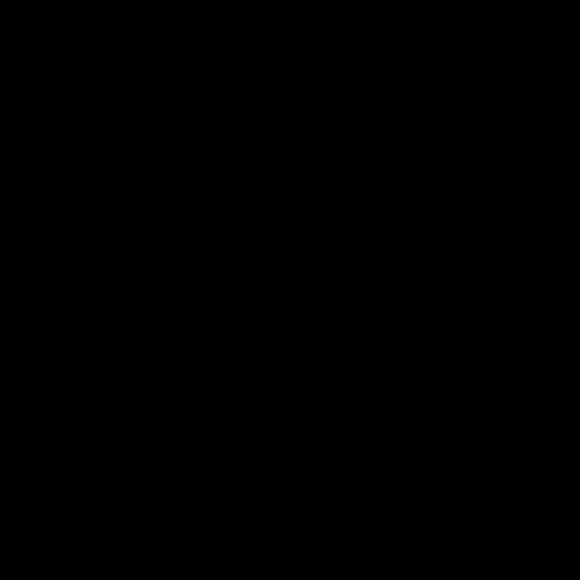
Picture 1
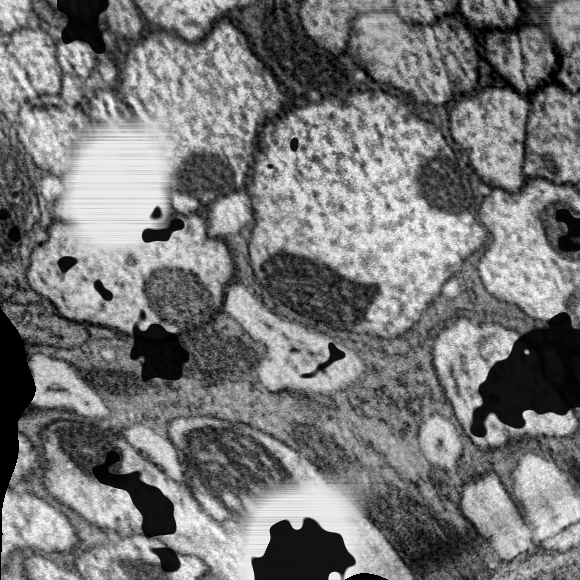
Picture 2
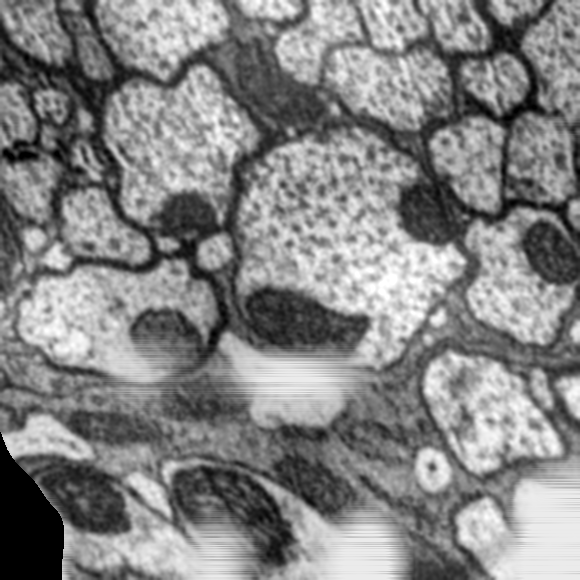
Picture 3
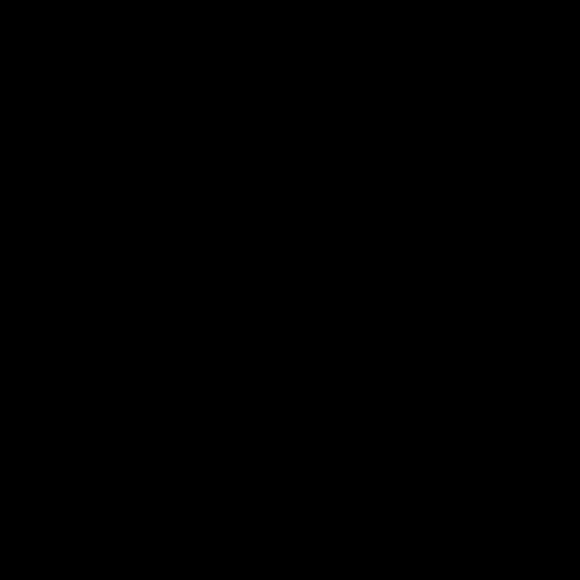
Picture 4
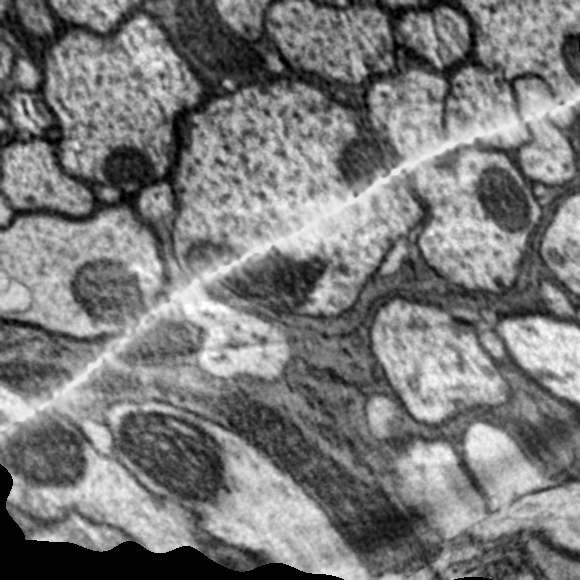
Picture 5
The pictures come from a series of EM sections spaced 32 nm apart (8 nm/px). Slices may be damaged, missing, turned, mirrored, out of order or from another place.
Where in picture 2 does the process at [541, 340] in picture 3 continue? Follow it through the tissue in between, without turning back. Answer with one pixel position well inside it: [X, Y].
[545, 242]

